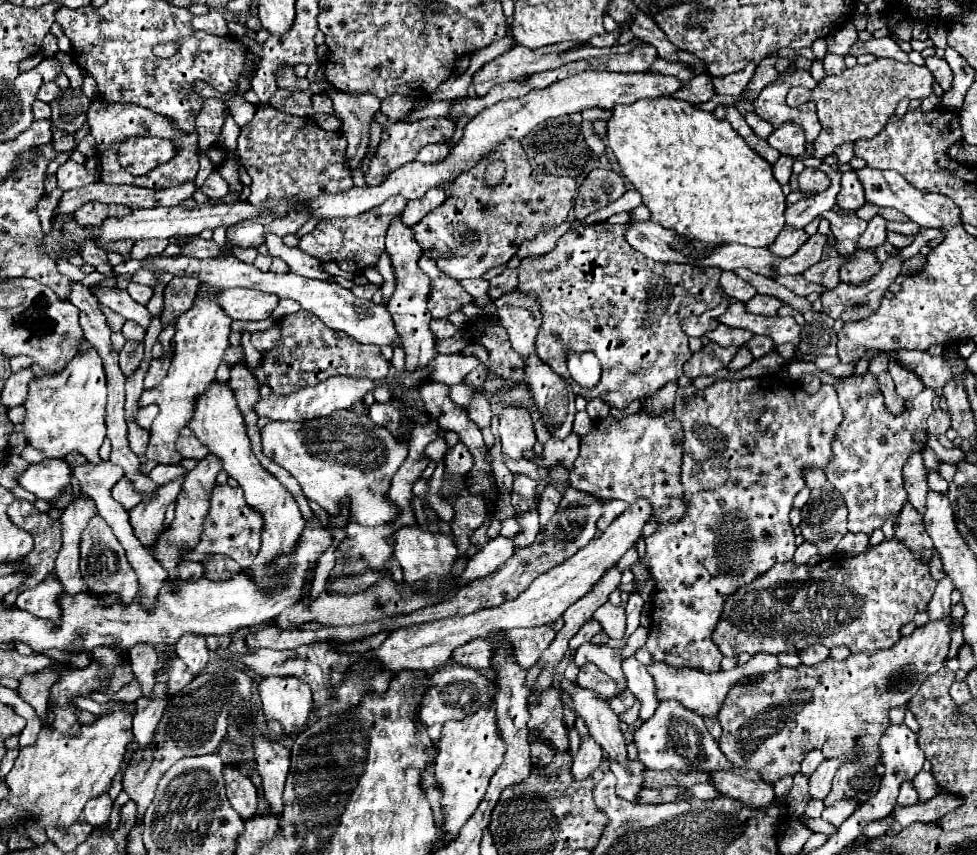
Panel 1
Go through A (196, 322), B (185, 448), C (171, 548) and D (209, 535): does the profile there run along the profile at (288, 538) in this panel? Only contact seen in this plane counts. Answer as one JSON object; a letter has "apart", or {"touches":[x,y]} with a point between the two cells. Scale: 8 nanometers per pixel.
{"A":{"touches":[197,399]},"B":{"touches":[201,443]},"C":{"touches":[218,459]},"D":{"touches":[262,525]}}

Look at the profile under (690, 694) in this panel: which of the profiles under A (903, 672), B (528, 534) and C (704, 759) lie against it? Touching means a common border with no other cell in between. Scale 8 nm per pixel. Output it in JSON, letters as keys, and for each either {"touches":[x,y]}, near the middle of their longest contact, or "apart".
{"A":{"touches":[728,691]},"B":"apart","C":{"touches":[683,706]}}

